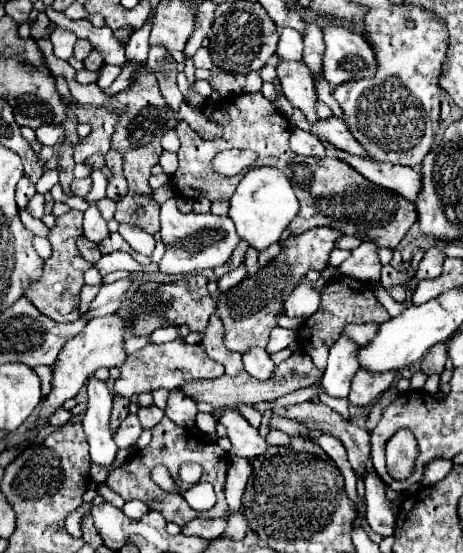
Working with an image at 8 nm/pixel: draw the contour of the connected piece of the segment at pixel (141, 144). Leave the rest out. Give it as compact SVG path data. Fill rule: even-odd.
M37 40L37 46L39 46L41 54L43 54L43 60L45 60L45 66L49 68L49 72L53 76L65 76L67 78L69 88L71 88L71 96L75 98L77 104L101 104L107 110L121 110L119 122L117 122L115 132L113 132L111 146L115 150L119 150L123 154L123 158L125 158L123 174L125 174L127 184L129 184L129 194L123 200L117 202L115 220L117 222L127 222L127 224L139 226L145 232L155 234L159 230L159 206L151 198L149 176L151 176L151 168L159 162L159 156L163 152L163 148L161 148L161 136L169 130L169 126L177 126L177 122L179 122L175 110L161 96L155 74L149 74L149 72L141 70L139 76L135 78L135 82L131 84L131 88L123 90L121 94L107 96L97 84L77 84L75 82L75 70L69 66L67 60L59 60L53 54L51 40ZM137 208L143 208L143 214L141 216L137 216Z

